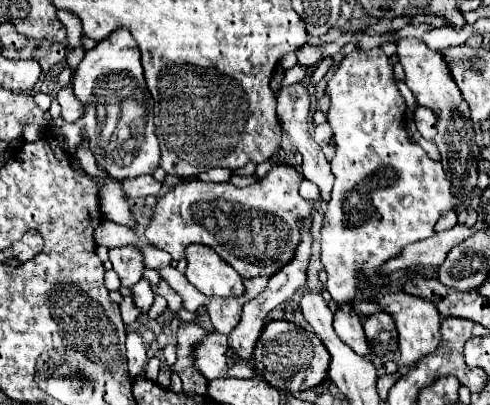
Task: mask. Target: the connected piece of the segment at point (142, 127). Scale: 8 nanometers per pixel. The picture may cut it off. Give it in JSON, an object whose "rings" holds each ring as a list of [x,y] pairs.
{"rings":[[[115,31],[107,41],[103,39],[95,49],[87,51],[73,73],[73,89],[85,107],[85,115],[75,123],[53,121],[51,135],[57,145],[75,157],[79,143],[85,139],[97,159],[97,167],[119,181],[147,173],[153,175],[159,167],[159,141],[153,127],[153,99],[145,87],[141,55],[133,35],[129,31]]]}

